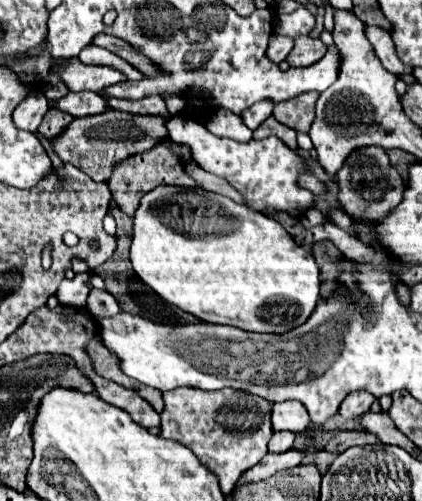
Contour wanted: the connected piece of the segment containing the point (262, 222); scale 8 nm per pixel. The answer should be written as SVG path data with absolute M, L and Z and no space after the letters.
M157 186L155 190L147 192L141 198L141 206L135 212L135 220L133 220L133 238L135 240L131 244L131 264L133 264L133 270L137 272L137 276L149 288L153 288L163 300L167 300L173 306L179 306L181 310L185 310L185 312L201 318L203 322L229 324L229 326L237 326L241 330L251 330L251 332L289 332L291 328L297 328L299 324L307 322L309 316L311 316L311 312L315 310L315 306L319 302L319 284L321 282L319 282L319 266L317 266L313 254L307 252L303 246L299 246L277 220L271 220L263 212L255 212L255 210L243 206L243 204L235 204L233 200L229 200L229 198L225 198L221 194L207 192L203 188Z

